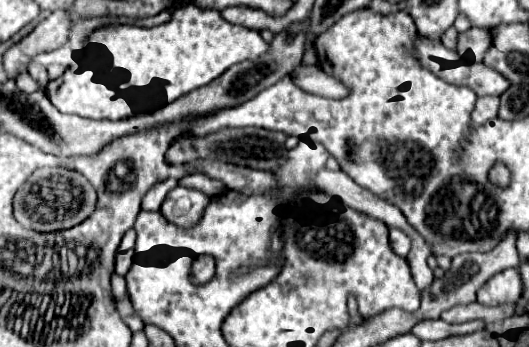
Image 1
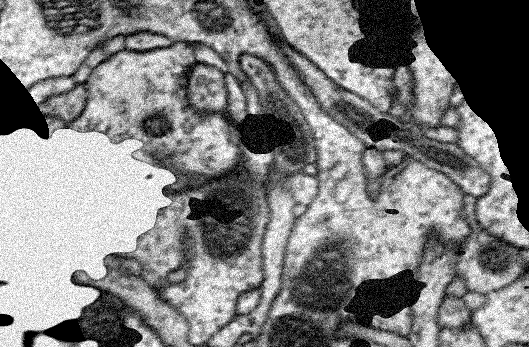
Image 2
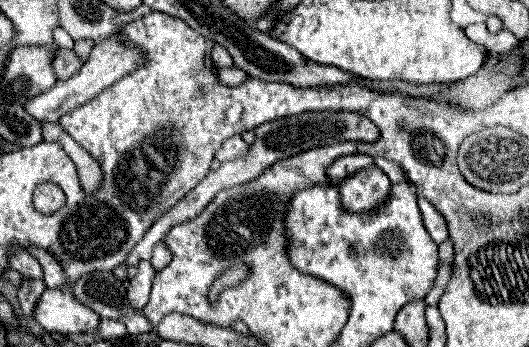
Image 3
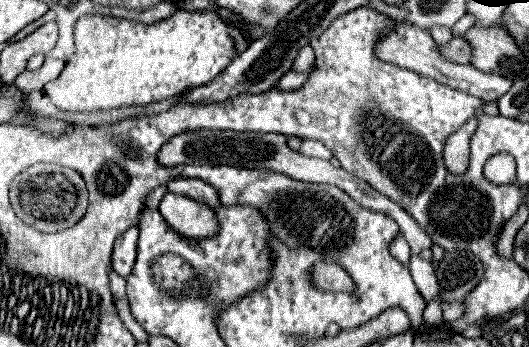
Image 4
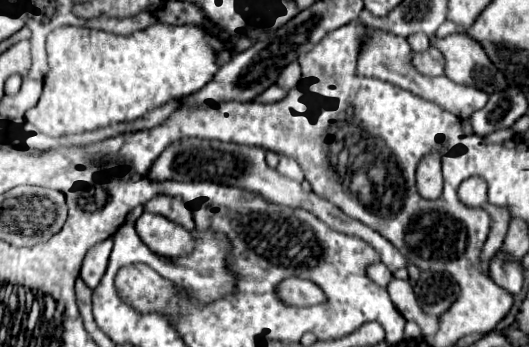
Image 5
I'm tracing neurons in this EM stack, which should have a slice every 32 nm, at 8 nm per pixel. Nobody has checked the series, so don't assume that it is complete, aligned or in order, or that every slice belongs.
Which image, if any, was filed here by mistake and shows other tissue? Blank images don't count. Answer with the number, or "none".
none

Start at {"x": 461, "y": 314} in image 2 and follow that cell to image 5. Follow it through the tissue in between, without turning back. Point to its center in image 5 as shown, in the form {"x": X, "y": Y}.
{"x": 434, "y": 63}

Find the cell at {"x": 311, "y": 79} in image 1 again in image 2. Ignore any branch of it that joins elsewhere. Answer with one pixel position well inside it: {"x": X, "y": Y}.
{"x": 374, "y": 164}

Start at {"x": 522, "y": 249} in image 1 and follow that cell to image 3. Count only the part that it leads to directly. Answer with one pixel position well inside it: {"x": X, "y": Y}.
{"x": 23, "y": 263}

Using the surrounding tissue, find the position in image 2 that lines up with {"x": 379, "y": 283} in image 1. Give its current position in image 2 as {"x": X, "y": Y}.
{"x": 203, "y": 298}

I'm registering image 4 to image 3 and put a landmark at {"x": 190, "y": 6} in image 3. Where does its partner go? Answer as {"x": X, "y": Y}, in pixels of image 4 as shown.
{"x": 328, "y": 3}

